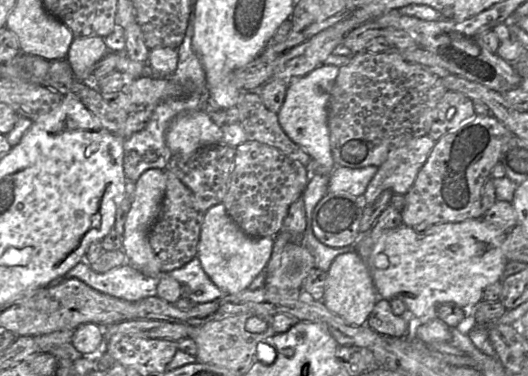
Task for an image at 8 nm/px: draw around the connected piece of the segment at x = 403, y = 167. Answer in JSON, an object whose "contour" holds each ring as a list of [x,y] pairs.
{"contour":[[[429,135],[413,138],[404,143],[403,145],[392,150],[386,161],[378,167],[374,177],[369,182],[366,191],[363,194],[367,204],[373,203],[376,198],[386,189],[392,190],[394,194],[405,195],[412,187],[417,174],[427,161],[430,153],[432,152],[435,143]]]}

